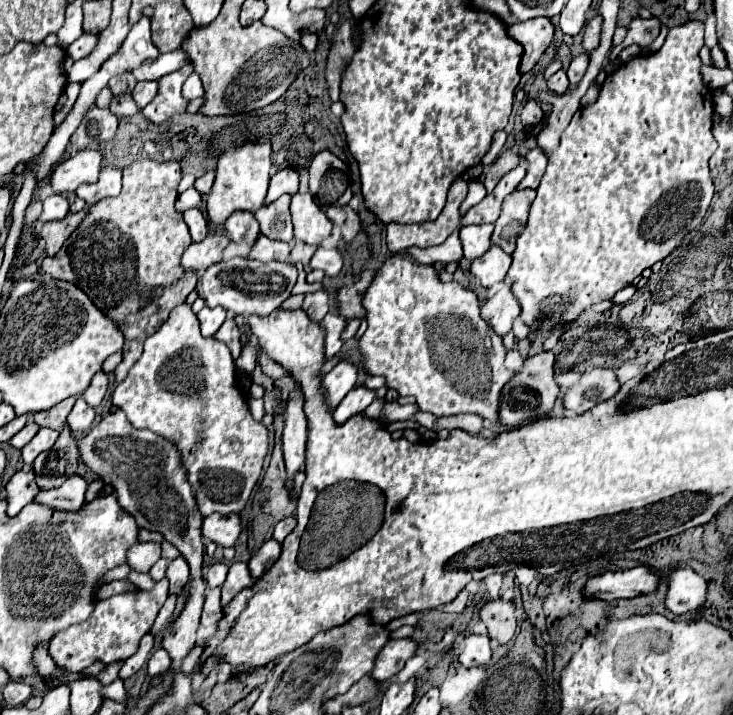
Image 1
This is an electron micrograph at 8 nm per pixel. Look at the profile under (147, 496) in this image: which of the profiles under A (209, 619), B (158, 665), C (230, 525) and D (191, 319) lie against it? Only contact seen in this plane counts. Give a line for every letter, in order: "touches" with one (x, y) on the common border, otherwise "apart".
A: touches (203, 606)
B: touches (170, 656)
C: touches (201, 529)
D: touches (185, 471)

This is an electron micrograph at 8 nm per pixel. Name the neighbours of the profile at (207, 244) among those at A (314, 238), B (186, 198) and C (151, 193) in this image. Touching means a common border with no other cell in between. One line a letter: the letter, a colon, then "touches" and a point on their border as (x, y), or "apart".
A: apart
B: apart
C: touches (183, 266)

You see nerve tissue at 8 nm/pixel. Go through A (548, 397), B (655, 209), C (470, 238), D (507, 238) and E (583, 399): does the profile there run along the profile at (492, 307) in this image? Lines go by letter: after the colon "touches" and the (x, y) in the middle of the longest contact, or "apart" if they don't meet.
A: apart
B: touches (514, 296)
C: apart
D: apart
E: apart

